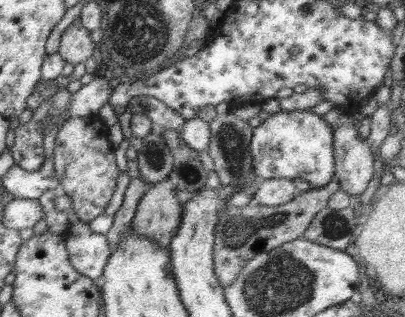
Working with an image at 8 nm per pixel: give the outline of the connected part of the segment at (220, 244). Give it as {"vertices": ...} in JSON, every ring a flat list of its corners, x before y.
{"vertices":[[334,179,320,188,310,187,282,205,268,206,252,202,244,207,227,206,223,209,214,227,213,262,219,284,223,288,230,287,245,263,258,253,268,253,284,243,301,238,314,216,327,207,330,196,340,189,340,183]]}

